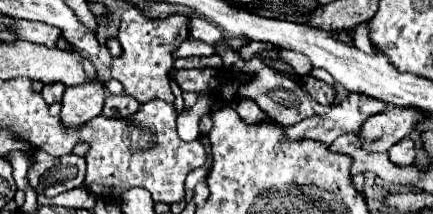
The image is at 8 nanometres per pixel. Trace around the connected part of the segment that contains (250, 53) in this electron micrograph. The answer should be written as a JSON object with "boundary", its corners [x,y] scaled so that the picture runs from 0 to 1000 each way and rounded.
{"boundary":[[[568,201],[568,220],[559,220],[550,248],[559,276],[582,276],[600,229],[628,229],[628,210],[619,210],[619,201]]]}

